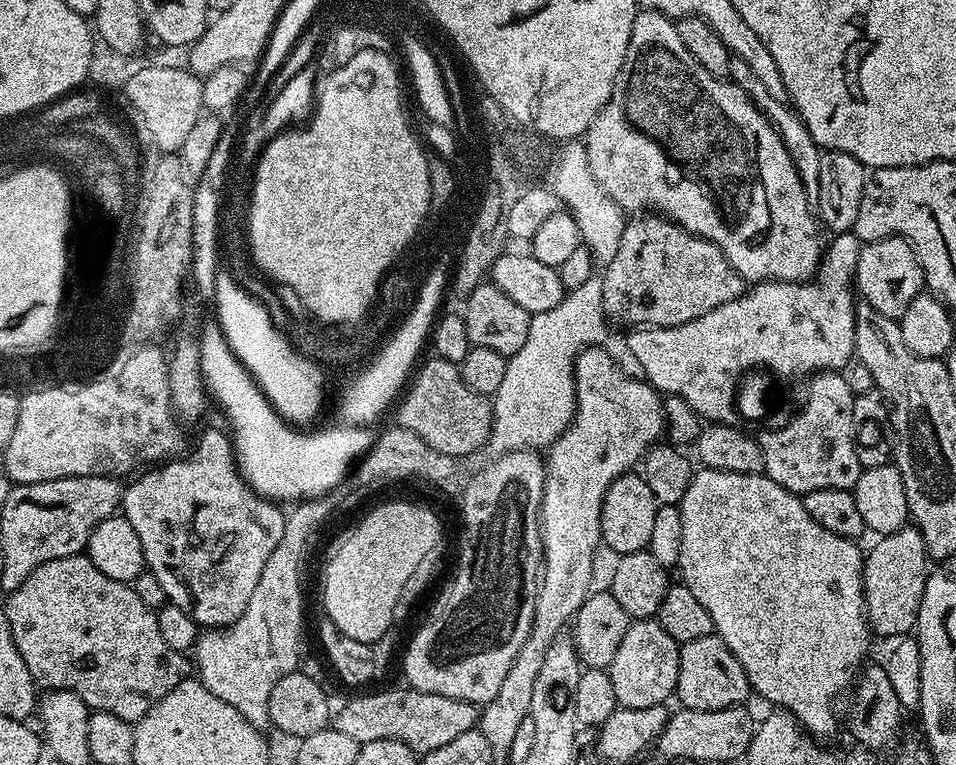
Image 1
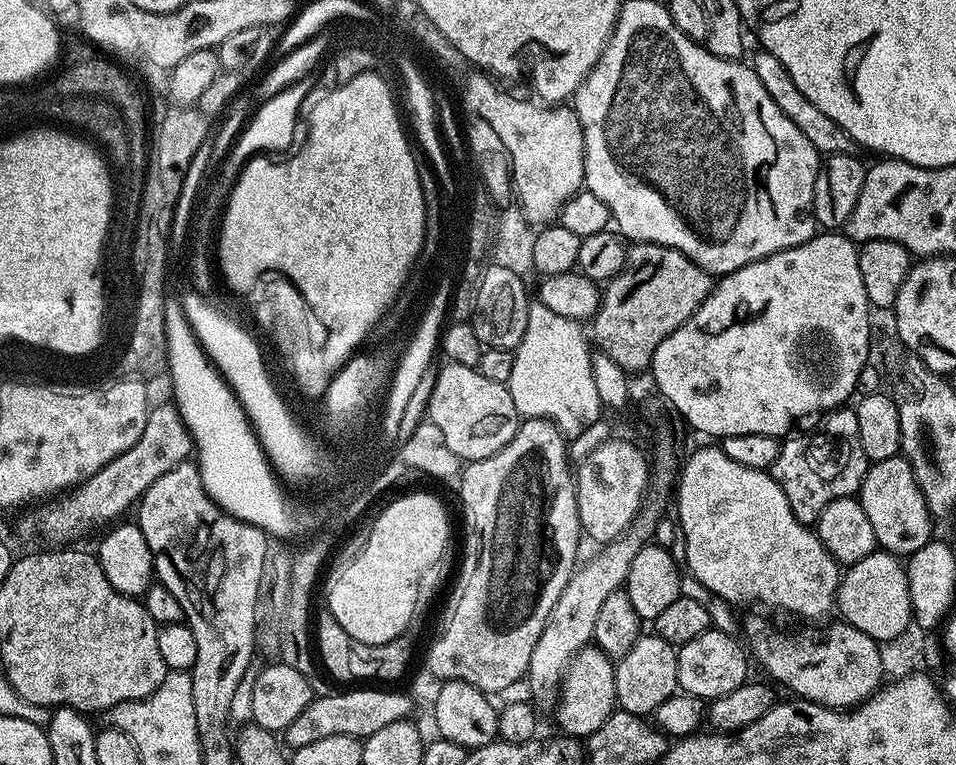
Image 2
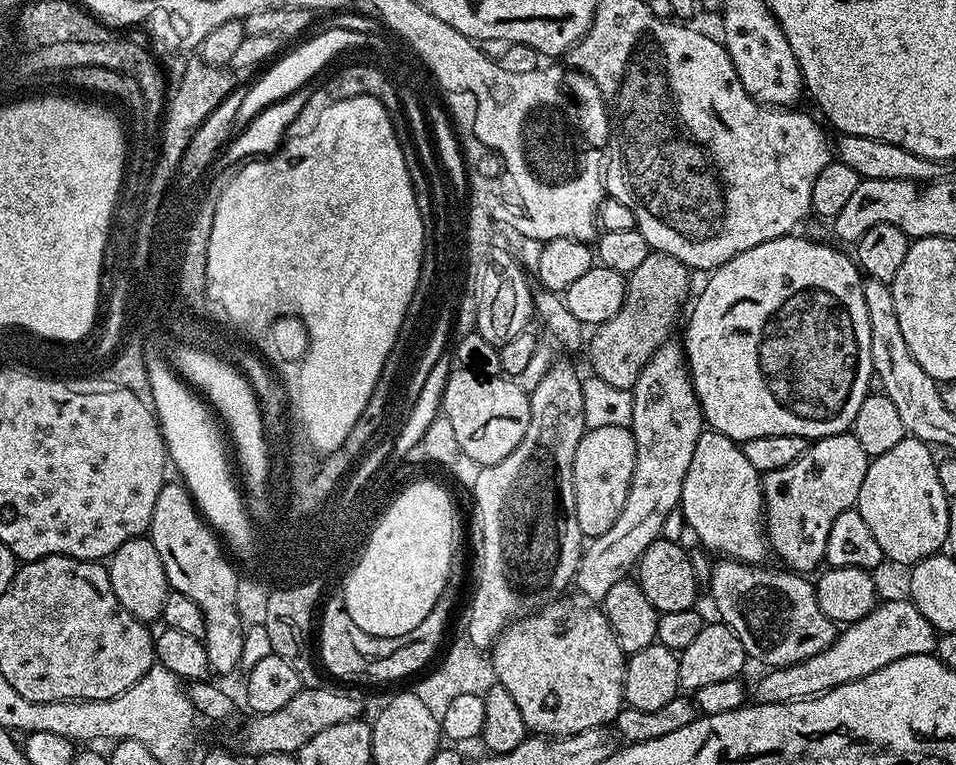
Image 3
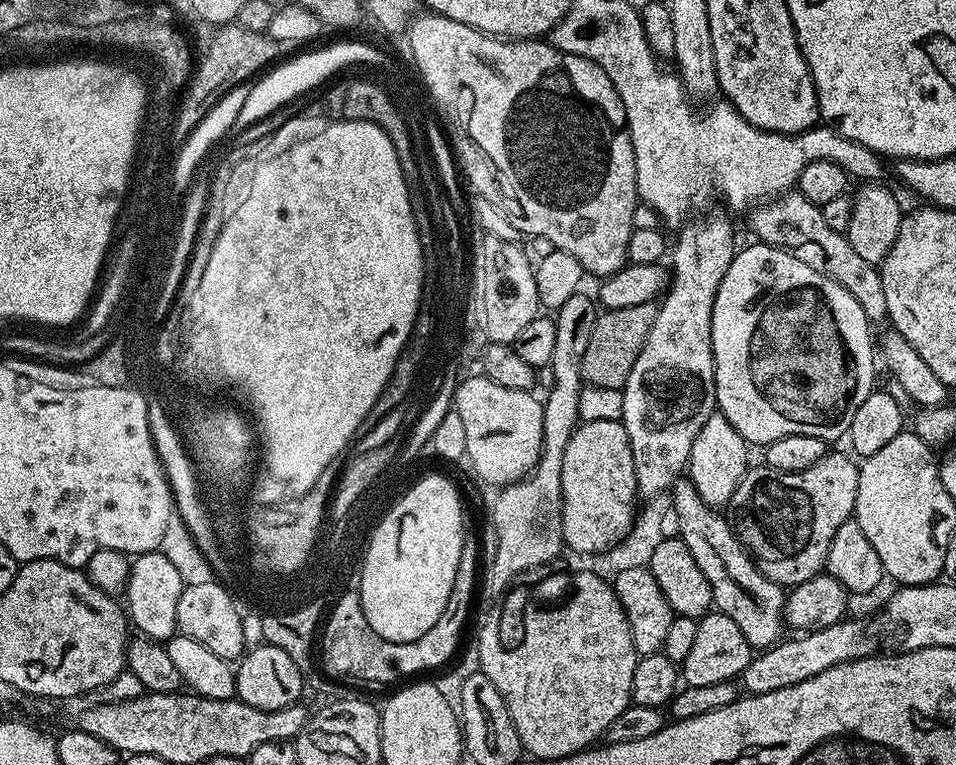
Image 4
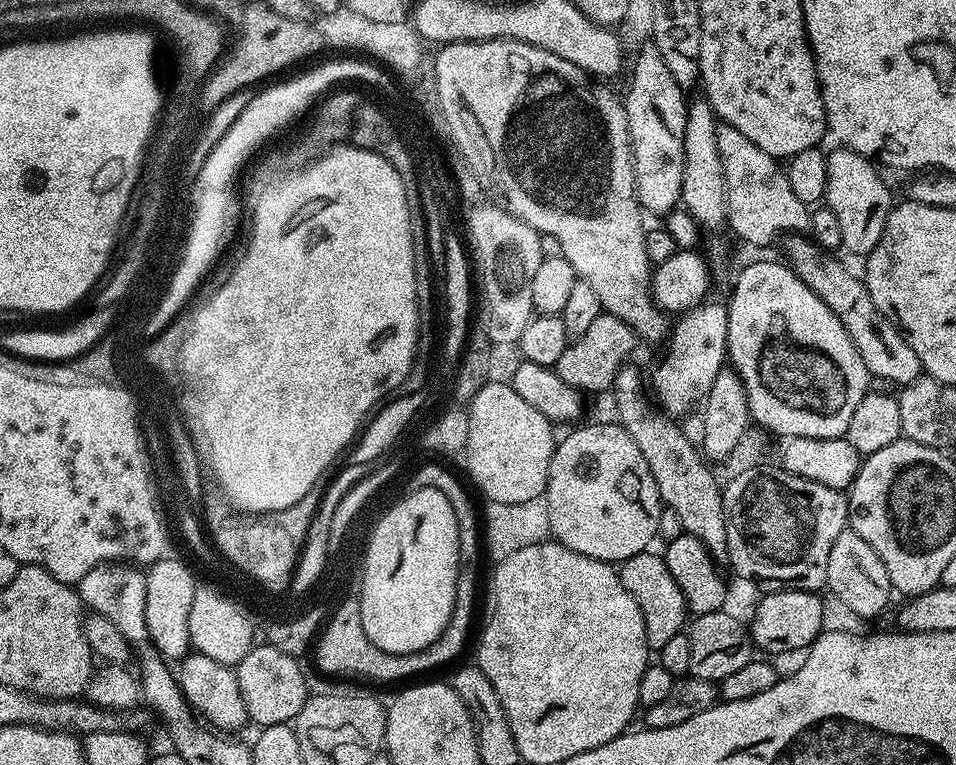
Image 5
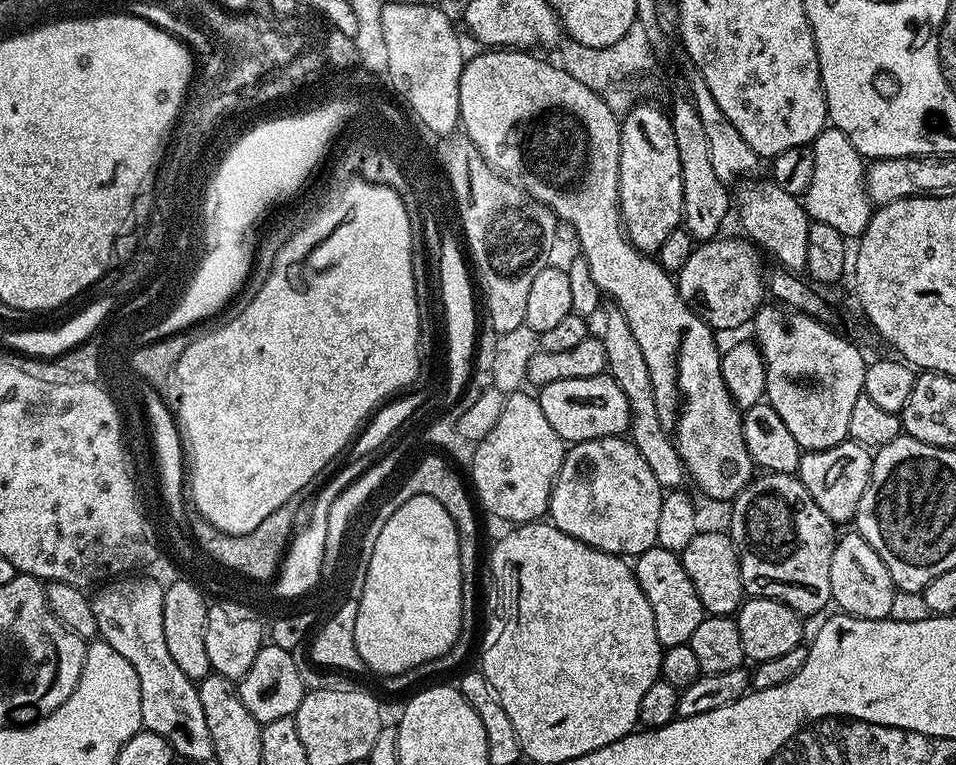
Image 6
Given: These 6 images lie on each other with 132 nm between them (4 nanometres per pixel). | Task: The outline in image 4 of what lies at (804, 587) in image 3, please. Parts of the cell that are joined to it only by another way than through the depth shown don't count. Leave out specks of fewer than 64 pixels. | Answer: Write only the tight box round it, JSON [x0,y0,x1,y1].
[670,478,786,650]

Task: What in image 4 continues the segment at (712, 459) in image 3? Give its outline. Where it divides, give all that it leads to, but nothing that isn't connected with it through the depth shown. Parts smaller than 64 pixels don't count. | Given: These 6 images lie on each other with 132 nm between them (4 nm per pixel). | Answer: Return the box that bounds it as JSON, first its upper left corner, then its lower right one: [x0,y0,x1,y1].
[686,410,750,510]

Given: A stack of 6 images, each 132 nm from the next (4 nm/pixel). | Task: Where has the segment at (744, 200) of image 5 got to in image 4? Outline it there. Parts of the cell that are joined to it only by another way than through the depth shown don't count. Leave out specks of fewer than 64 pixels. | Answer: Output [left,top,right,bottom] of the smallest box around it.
[751,190,888,325]

